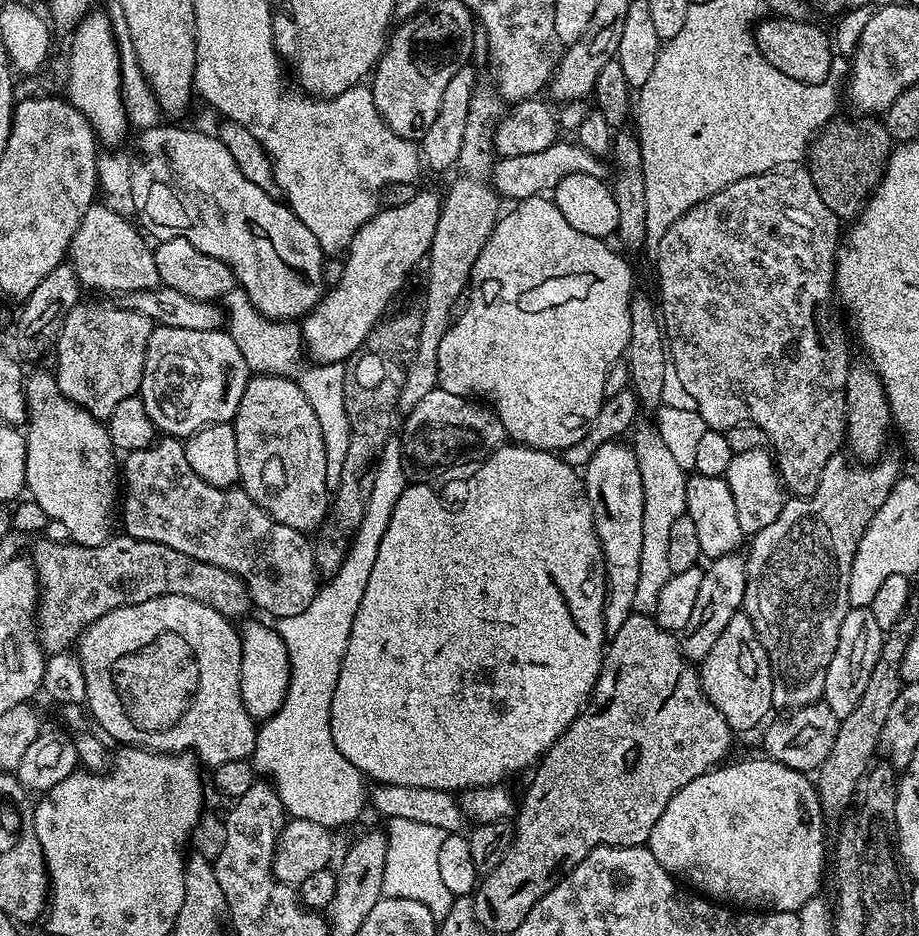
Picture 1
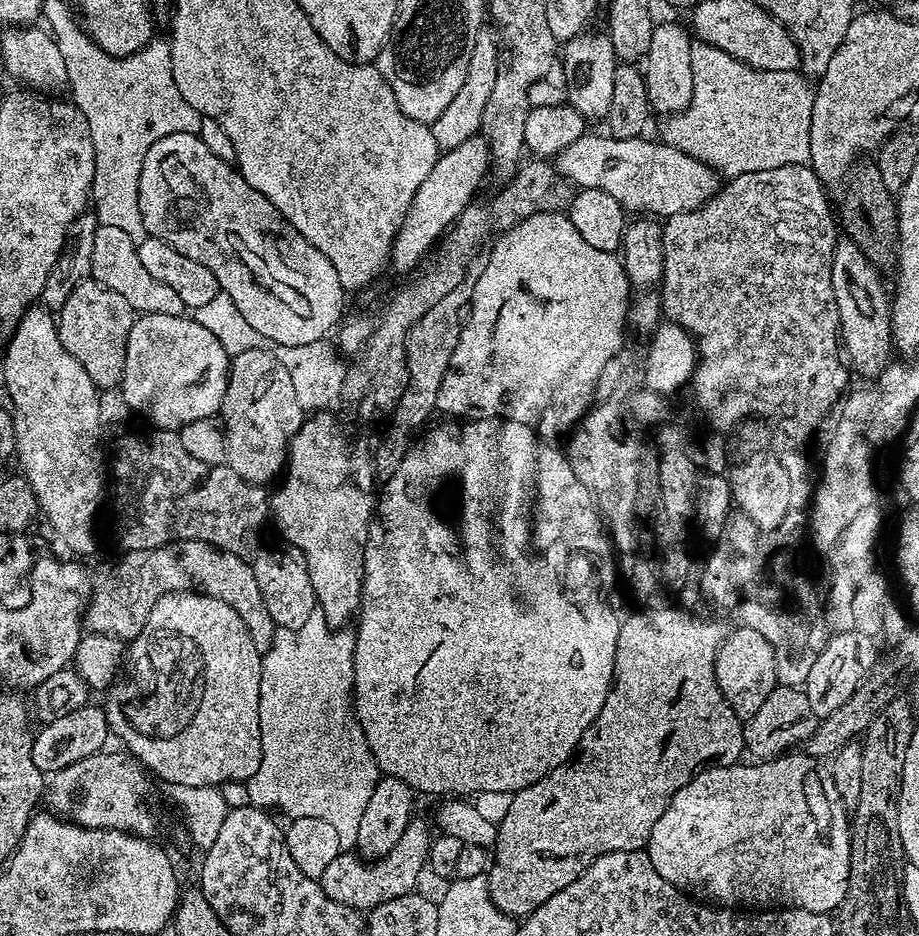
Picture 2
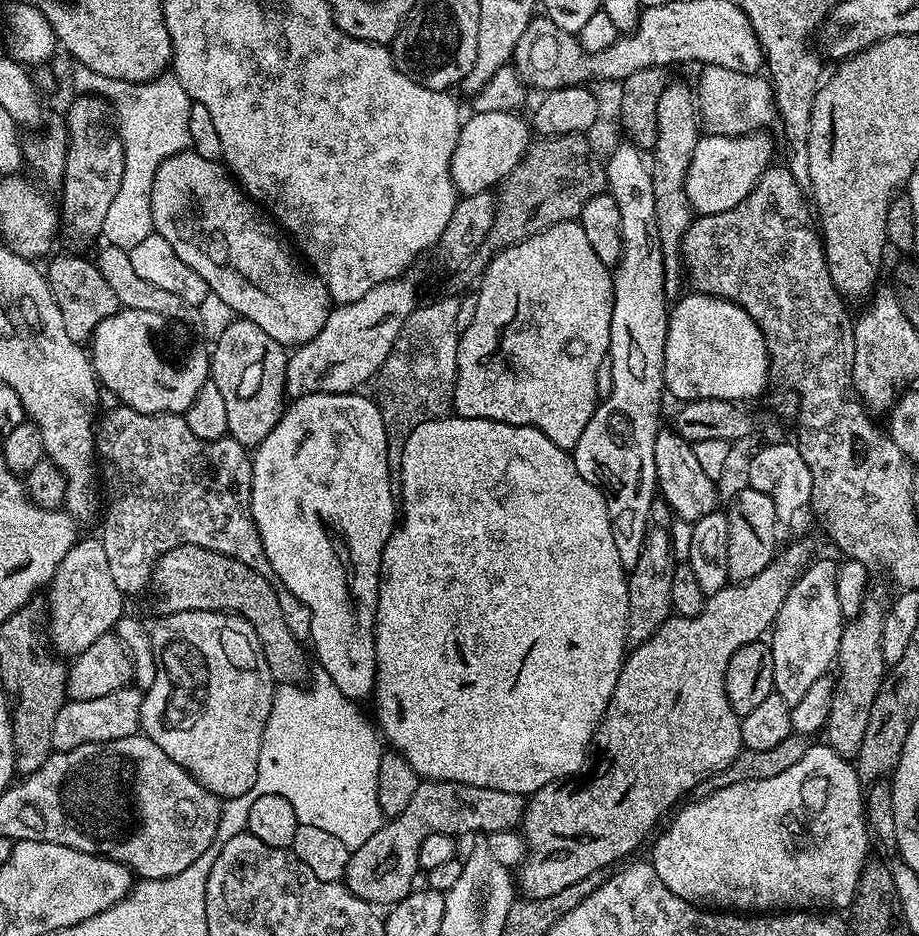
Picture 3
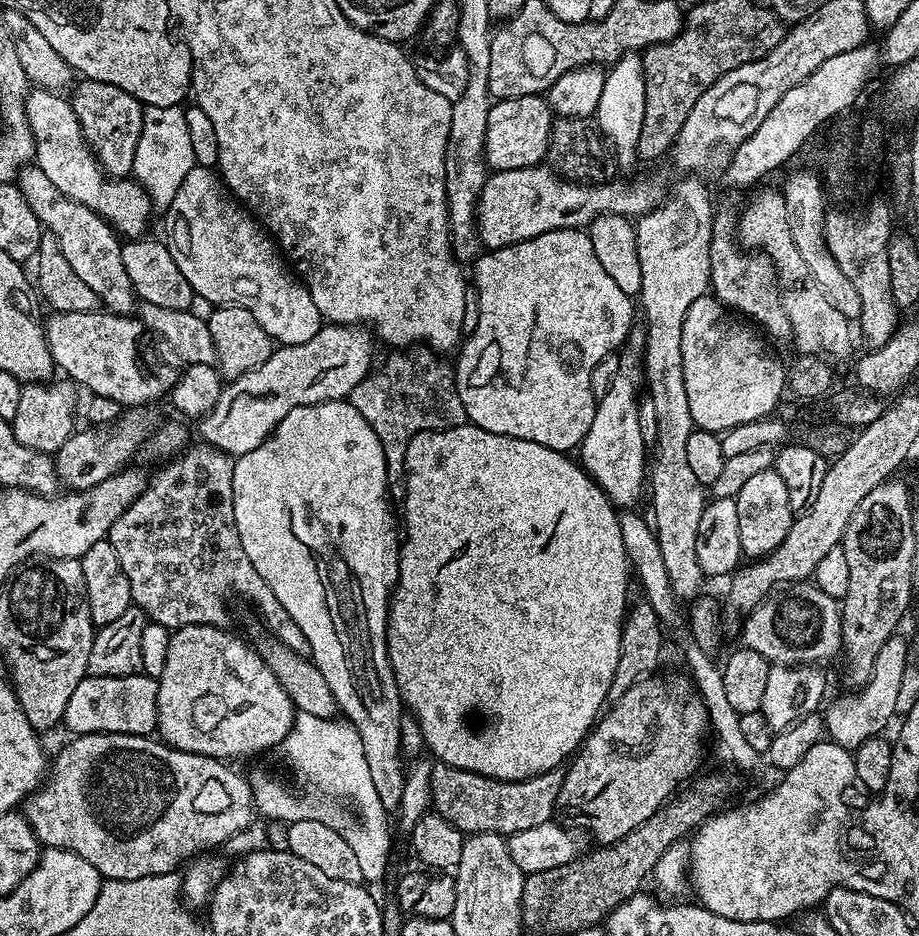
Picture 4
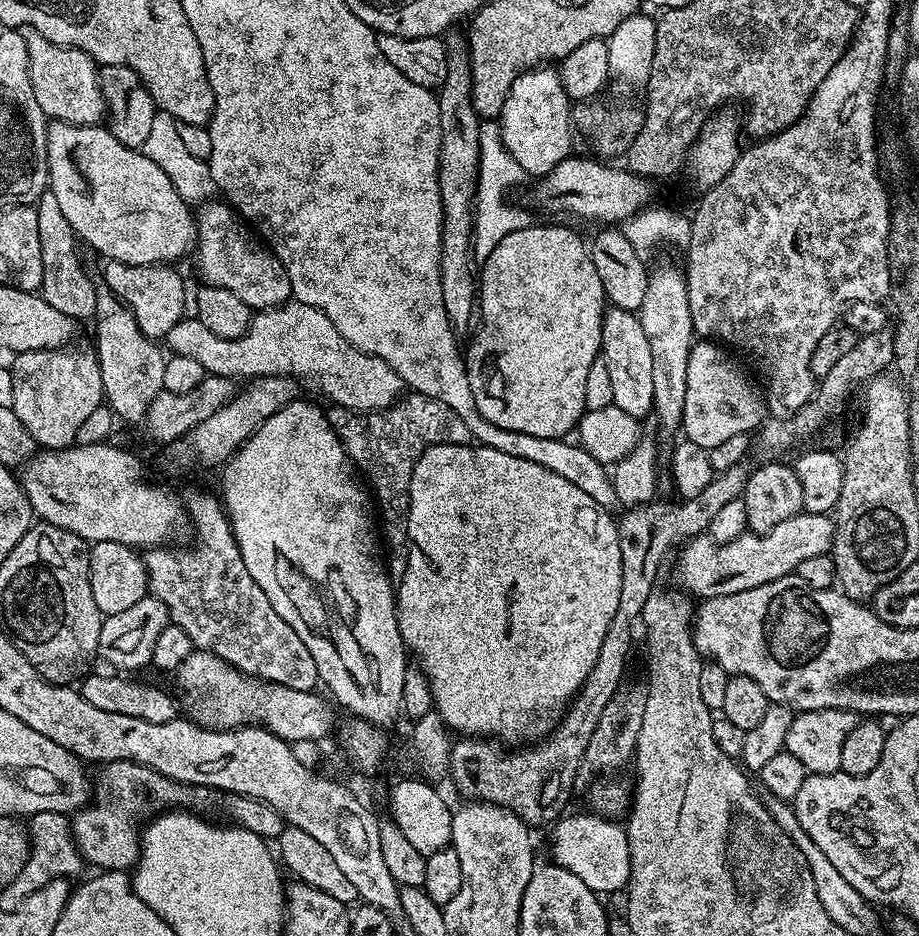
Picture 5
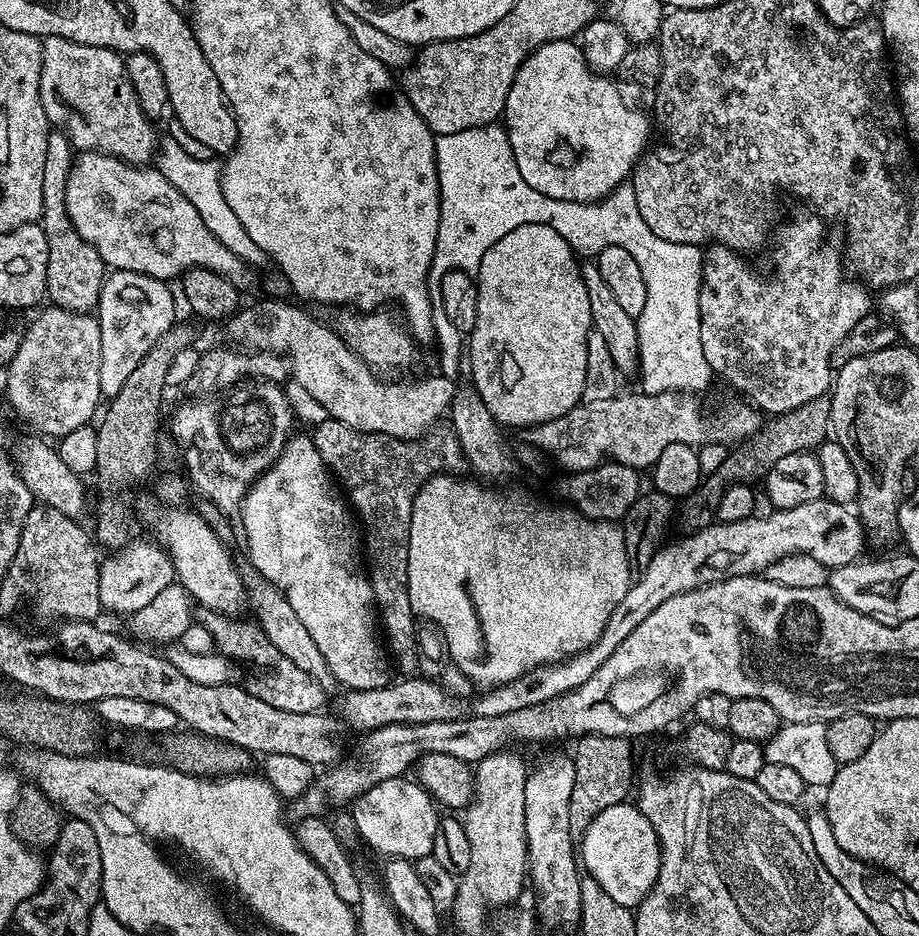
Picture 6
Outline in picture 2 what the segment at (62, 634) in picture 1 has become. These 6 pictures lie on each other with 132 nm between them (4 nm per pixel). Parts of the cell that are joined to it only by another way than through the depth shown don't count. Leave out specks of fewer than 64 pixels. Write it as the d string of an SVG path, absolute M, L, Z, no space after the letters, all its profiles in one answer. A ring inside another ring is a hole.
M177 540L163 544L150 550L125 551L124 556L108 564L94 576L94 595L84 610L83 627L88 632L97 632L107 636L115 636L117 640L131 642L146 626L146 618L150 618L150 610L162 598L171 592L200 592L203 596L218 598L218 602L226 602L246 622L250 634L254 638L254 646L261 654L270 650L274 642L277 626L274 618L270 618L270 610L266 610L266 602L262 598L262 590L258 590L258 578L254 578L254 570L238 554L230 554L213 544L201 540Z

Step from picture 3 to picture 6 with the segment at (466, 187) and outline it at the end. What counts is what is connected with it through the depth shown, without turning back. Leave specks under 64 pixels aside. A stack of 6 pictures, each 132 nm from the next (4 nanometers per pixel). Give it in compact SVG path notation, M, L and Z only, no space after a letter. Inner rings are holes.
M575 39L548 40L529 52L516 72L502 113L510 150L514 150L514 162L518 162L522 178L526 178L526 186L538 190L538 194L546 198L595 204L631 177L632 169L650 144L648 116L624 101L621 85L613 80L589 68Z

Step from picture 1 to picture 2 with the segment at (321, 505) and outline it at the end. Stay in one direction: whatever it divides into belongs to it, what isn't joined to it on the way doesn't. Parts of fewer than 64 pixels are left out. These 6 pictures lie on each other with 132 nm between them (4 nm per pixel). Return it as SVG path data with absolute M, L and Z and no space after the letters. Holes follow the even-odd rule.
M260 347L231 357L223 411L228 412L228 424L226 420L228 467L252 484L268 486L268 483L275 478L276 472L285 471L286 461L290 456L290 445L300 435L300 428L306 419L306 410L298 402L293 379L272 350Z

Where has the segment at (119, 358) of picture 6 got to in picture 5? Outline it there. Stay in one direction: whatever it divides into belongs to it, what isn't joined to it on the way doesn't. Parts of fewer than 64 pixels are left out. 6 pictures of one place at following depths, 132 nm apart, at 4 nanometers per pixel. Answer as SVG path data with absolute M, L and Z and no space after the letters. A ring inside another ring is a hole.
M108 260L104 265L103 283L112 291L112 295L117 296L123 304L127 304L128 309L134 314L134 318L138 322L138 326L142 330L142 334L149 338L167 337L168 331L184 317L184 294L183 275L175 272L175 267L169 266L167 263L159 263L152 265L128 265L122 261Z

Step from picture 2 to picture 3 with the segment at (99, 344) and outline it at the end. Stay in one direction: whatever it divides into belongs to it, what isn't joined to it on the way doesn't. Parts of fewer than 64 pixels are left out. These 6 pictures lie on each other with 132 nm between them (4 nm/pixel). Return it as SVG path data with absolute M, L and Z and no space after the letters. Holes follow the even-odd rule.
M55 256L47 261L48 285L58 302L58 310L62 310L62 323L66 325L66 334L70 334L75 344L83 345L91 337L98 322L106 322L106 318L120 311L121 306L114 290L110 290L106 278L102 278L91 259L83 260L80 256Z

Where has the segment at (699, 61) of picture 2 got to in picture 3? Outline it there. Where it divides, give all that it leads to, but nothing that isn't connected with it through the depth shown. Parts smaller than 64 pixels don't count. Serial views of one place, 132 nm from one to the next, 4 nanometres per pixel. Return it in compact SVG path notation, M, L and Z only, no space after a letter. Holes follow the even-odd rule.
M717 64L707 65L700 76L700 92L698 88L698 115L703 127L714 136L744 136L748 132L759 132L767 129L768 123L777 119L774 88L763 75L749 74L726 70Z

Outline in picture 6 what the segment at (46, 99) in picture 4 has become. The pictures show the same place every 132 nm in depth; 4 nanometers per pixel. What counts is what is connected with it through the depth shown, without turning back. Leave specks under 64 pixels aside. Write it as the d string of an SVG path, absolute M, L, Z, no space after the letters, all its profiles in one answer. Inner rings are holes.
M81 151L73 161L67 180L66 210L76 232L94 246L105 265L115 271L130 270L170 282L190 268L204 268L227 278L230 286L237 288L241 294L248 294L256 284L256 276L252 273L255 271L210 234L205 222L198 216L198 210L186 201L177 187L166 181L159 169L129 164L102 152Z

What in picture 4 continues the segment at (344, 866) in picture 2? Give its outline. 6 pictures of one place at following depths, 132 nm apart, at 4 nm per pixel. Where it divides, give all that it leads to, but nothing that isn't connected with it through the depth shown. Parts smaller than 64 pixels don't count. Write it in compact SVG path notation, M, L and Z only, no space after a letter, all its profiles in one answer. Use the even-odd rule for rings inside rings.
M436 762L433 763L433 772L430 774L431 807L460 832L488 832L490 835L507 838L518 830L530 830L553 819L565 773L563 767L558 767L525 780L495 780L489 776L474 774L470 770Z

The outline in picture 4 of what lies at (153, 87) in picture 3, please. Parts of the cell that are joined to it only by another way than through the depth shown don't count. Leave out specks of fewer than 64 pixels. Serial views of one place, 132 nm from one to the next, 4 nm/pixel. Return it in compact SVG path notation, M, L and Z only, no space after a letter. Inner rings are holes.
M179 104L145 107L138 150L134 150L132 176L144 188L157 213L168 211L170 202L174 202L174 194L178 194L178 186L182 186L186 174L190 174L194 167L197 167L197 162L190 143L184 108Z

